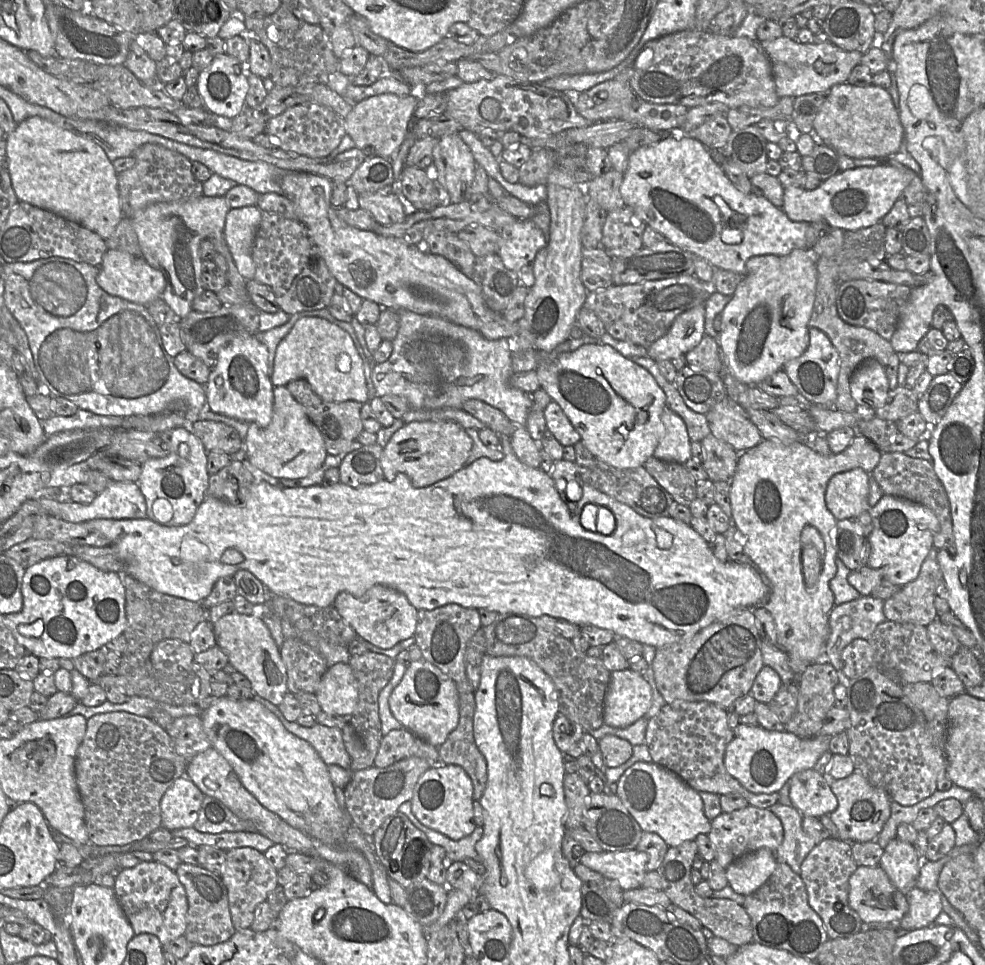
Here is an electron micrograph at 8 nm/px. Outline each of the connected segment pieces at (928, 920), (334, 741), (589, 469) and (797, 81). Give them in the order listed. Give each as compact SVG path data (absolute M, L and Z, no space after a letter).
M918 887L906 893L909 911L902 920L893 924L899 927L899 933L934 925L936 918L942 912L941 895L938 890L923 890Z
M255 692L253 700L259 702L271 711L287 731L307 741L316 750L326 765L335 764L344 769L351 769L352 759L343 743L342 729L327 727L319 723L311 727L304 727L297 722L288 721L276 705L262 698Z
M580 440L573 445L575 464L583 483L600 492L627 504L638 514L649 517L669 517L674 502L672 496L646 471L644 466L637 468L618 469L601 461L593 455Z
M784 35L759 43L770 60L776 93L779 98L828 93L834 85L847 83L852 69L861 64L863 55L859 51L845 51L829 41L803 44Z

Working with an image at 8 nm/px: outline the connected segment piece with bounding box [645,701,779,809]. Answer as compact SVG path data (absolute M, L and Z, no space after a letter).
M675 701L665 704L660 712L648 721L646 728L645 744L652 761L674 772L697 792L739 794L750 806L769 809L778 803L778 792L751 793L725 768L726 747L734 737L734 731L728 726L727 715L725 709L706 701Z

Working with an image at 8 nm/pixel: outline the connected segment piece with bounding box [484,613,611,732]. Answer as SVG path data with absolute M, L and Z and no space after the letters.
M499 614L489 626L484 627L485 653L494 657L523 656L535 662L552 680L559 700L559 714L582 726L585 732L591 732L604 724L604 702L610 682L611 672L606 669L600 657L591 657L579 652L571 640L554 635L544 628L539 618L525 614Z

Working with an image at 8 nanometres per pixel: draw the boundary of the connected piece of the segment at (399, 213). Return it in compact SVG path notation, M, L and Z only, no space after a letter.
M393 192L359 194L359 206L367 210L382 225L403 222L407 216L404 205Z

